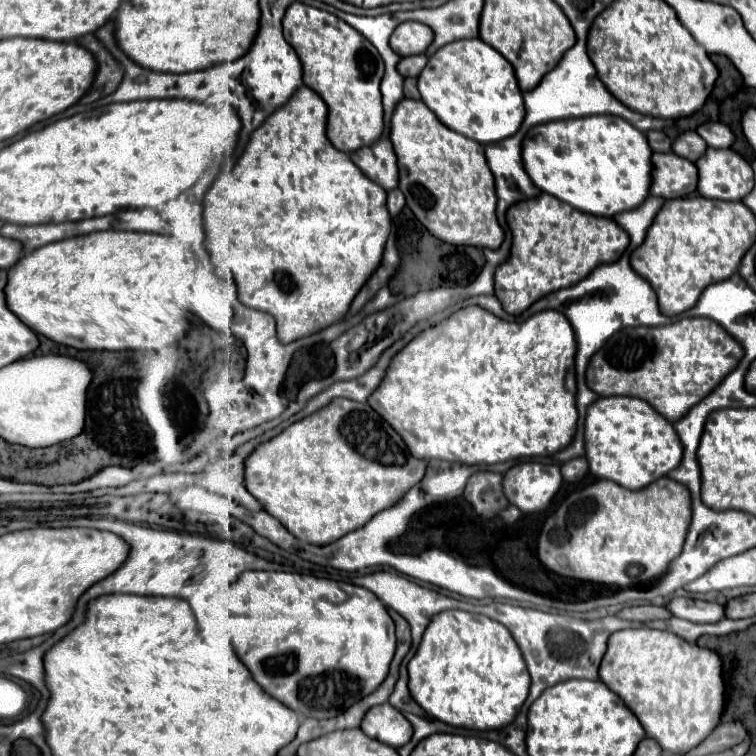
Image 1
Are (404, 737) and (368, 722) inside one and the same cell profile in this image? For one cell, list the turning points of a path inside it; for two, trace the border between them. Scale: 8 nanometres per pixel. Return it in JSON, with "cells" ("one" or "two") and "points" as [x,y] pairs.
{"cells":"one","points":[[385,726]]}

